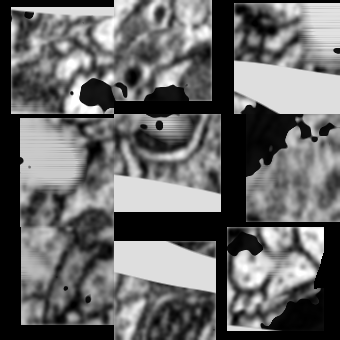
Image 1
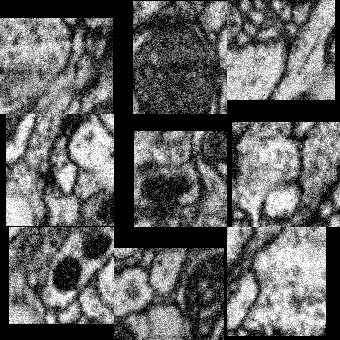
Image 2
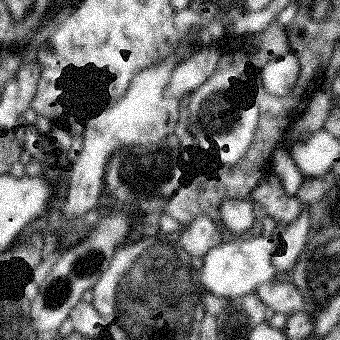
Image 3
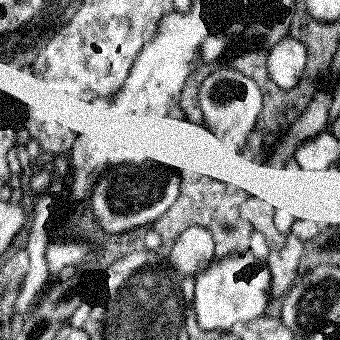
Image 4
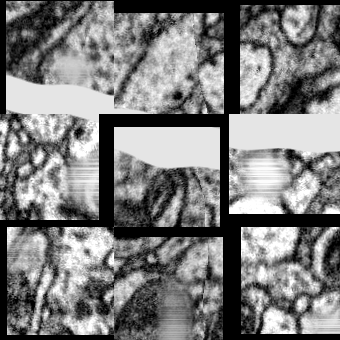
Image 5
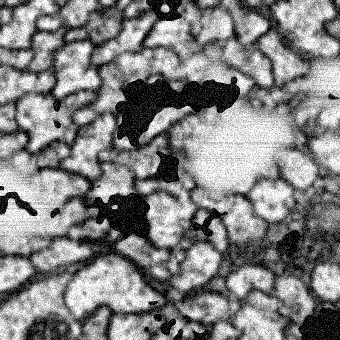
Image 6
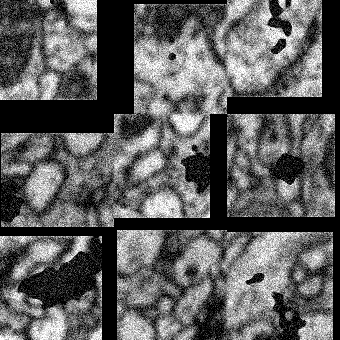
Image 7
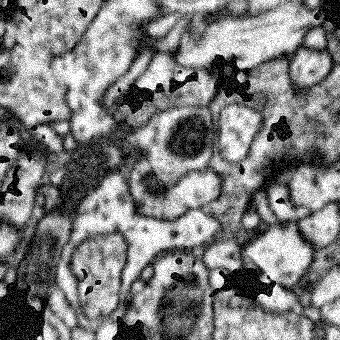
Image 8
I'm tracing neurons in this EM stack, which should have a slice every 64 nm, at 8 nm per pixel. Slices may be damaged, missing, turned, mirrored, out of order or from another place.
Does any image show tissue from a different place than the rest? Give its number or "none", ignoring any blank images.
6

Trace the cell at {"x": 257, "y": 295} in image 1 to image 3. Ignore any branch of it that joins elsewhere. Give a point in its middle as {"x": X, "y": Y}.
{"x": 313, "y": 190}

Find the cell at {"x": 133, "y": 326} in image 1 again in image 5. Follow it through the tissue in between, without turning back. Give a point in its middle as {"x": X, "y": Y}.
{"x": 307, "y": 186}

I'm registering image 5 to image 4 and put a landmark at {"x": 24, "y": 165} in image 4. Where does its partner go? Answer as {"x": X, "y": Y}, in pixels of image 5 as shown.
{"x": 17, "y": 156}

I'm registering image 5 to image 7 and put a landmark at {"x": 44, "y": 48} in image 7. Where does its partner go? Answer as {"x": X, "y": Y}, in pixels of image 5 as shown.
{"x": 194, "y": 338}

